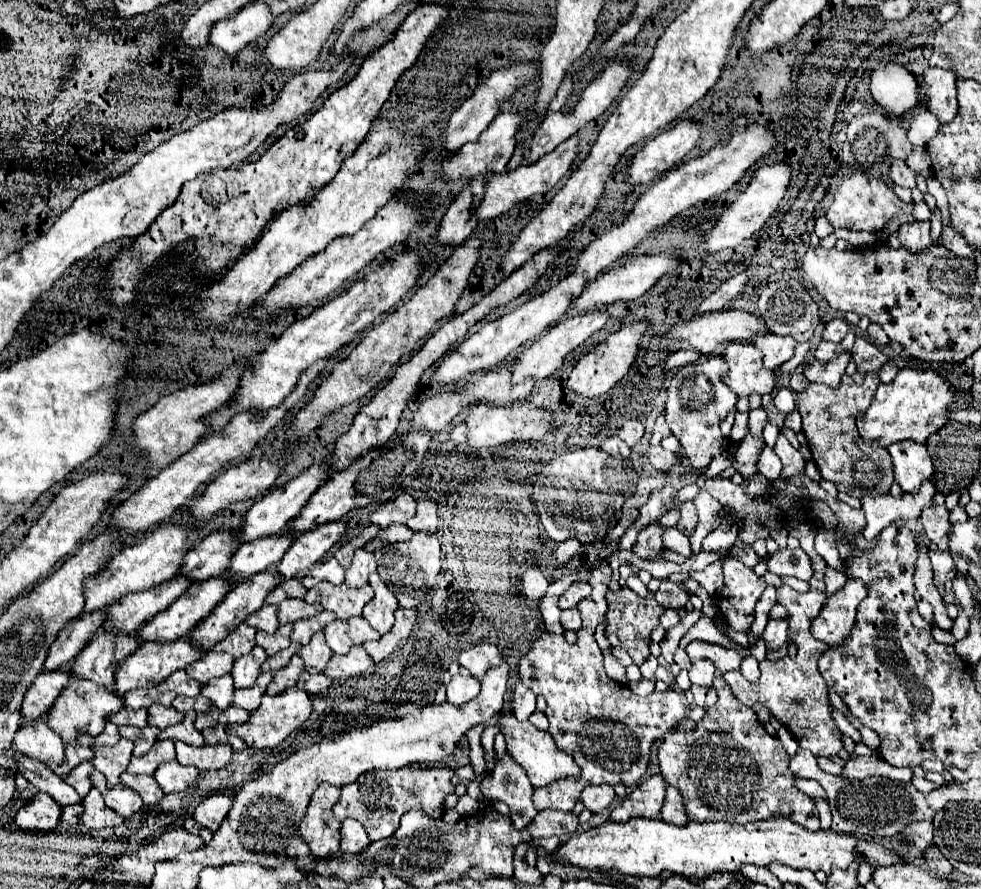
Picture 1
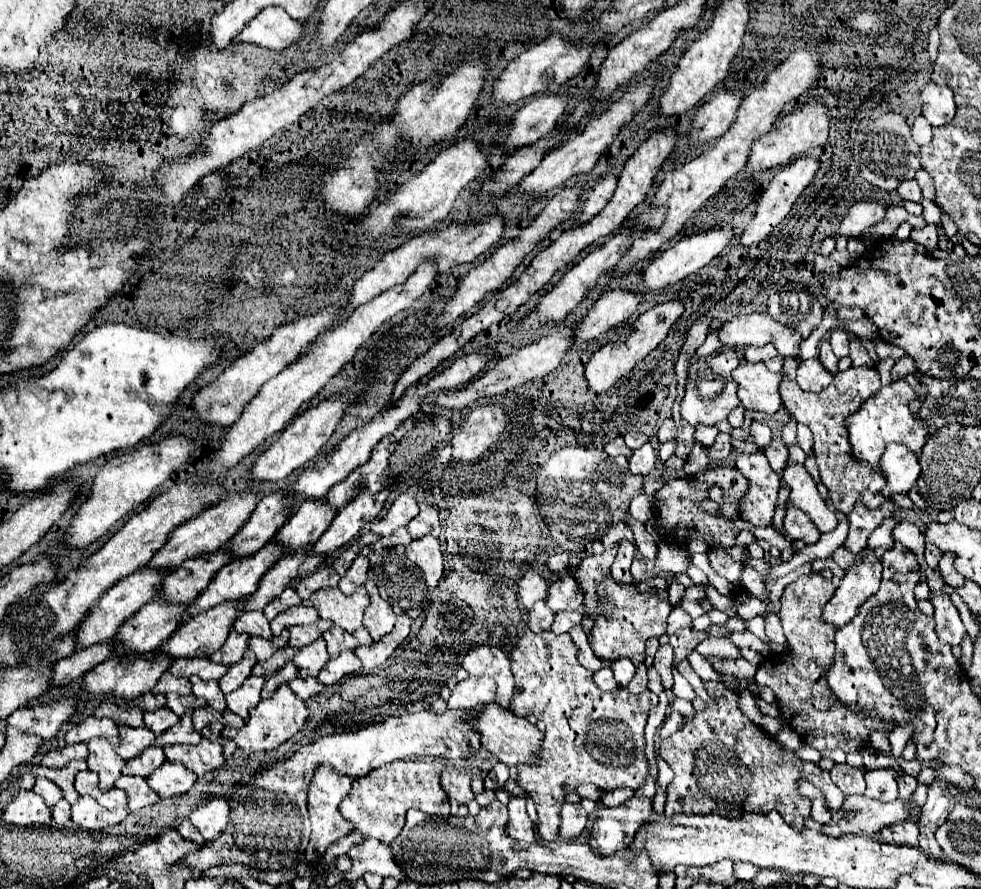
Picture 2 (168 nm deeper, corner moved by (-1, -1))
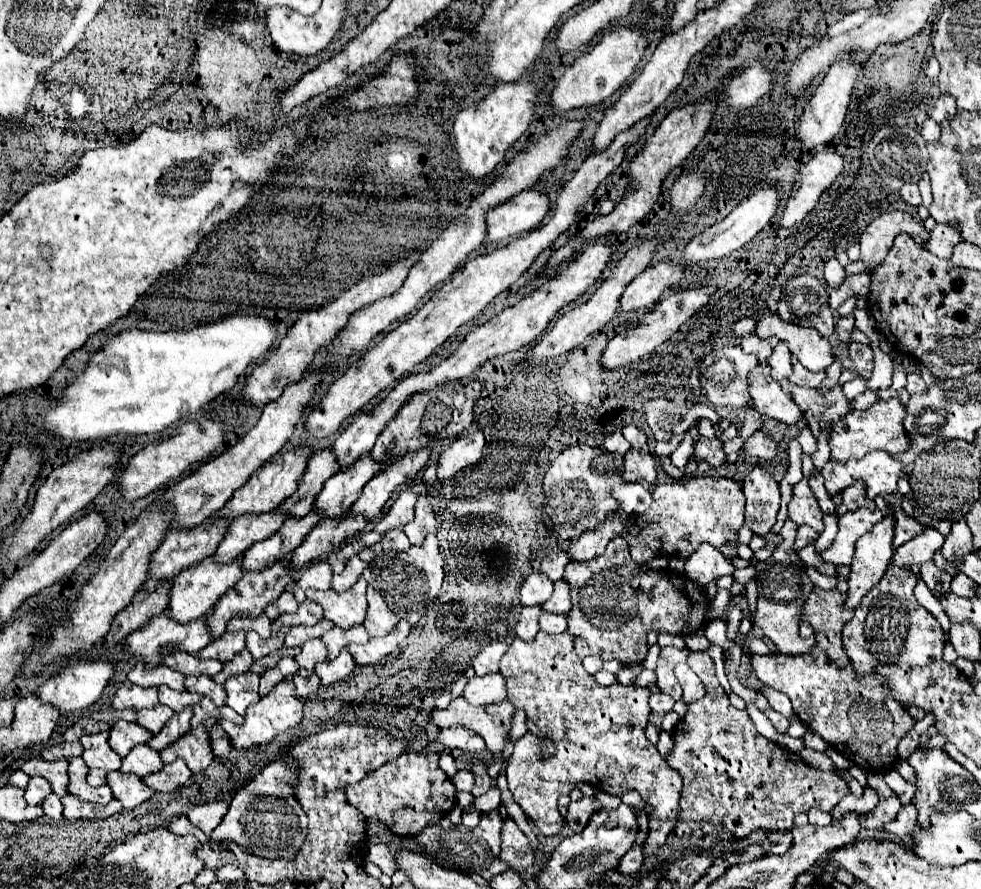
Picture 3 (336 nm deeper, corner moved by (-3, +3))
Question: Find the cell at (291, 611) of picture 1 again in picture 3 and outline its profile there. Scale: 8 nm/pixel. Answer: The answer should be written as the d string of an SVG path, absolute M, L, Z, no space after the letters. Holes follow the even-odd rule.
M303 601L295 613L285 613L275 621L275 629L281 625L315 625L323 619L321 605L313 601Z

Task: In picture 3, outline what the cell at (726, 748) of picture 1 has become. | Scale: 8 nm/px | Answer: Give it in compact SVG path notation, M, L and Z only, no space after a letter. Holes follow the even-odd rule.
M705 651L689 653L687 663L703 681L707 693L703 699L691 701L687 705L685 717L679 719L679 723L671 731L675 747L667 755L667 763L683 779L683 791L681 791L681 799L679 799L679 815L677 815L677 825L675 825L675 835L679 839L687 839L693 845L697 843L703 847L713 845L715 843L713 823L717 823L717 819L713 819L713 817L723 817L721 821L727 825L737 823L739 827L749 827L749 831L757 831L757 829L789 831L793 825L793 817L797 813L807 813L811 807L831 813L837 807L837 803L845 795L849 795L847 783L837 773L813 769L797 753L791 755L788 749L765 739L755 729L747 711L735 709L729 703L719 679L715 677L713 661Z

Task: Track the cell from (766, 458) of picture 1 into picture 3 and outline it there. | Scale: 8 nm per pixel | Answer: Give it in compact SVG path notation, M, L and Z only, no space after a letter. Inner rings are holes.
M761 463L753 465L743 479L743 493L747 499L745 525L755 531L755 535L767 535L777 521L781 499L773 471Z

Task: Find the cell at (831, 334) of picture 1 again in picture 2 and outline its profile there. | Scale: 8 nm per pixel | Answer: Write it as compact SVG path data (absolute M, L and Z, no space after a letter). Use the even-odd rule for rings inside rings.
M823 341L821 343L821 353L819 353L819 361L821 361L821 365L829 371L829 373L837 373L839 369L837 369L837 363L839 363L839 359L835 357L835 353L831 351L831 345L827 343L827 341Z

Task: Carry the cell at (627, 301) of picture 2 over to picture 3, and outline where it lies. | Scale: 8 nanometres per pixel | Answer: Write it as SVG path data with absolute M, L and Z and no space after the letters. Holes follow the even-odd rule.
M661 261L649 265L641 275L637 275L619 299L621 311L637 311L643 307L651 307L659 301L661 293L675 285L683 277L683 265L675 265L671 261Z

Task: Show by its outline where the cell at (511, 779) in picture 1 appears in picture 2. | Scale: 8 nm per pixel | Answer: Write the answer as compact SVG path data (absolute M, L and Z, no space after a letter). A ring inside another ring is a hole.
M511 797L509 801L509 819L507 819L507 835L517 843L515 849L523 851L529 849L535 843L535 831L533 823L525 811L525 799L523 797Z

